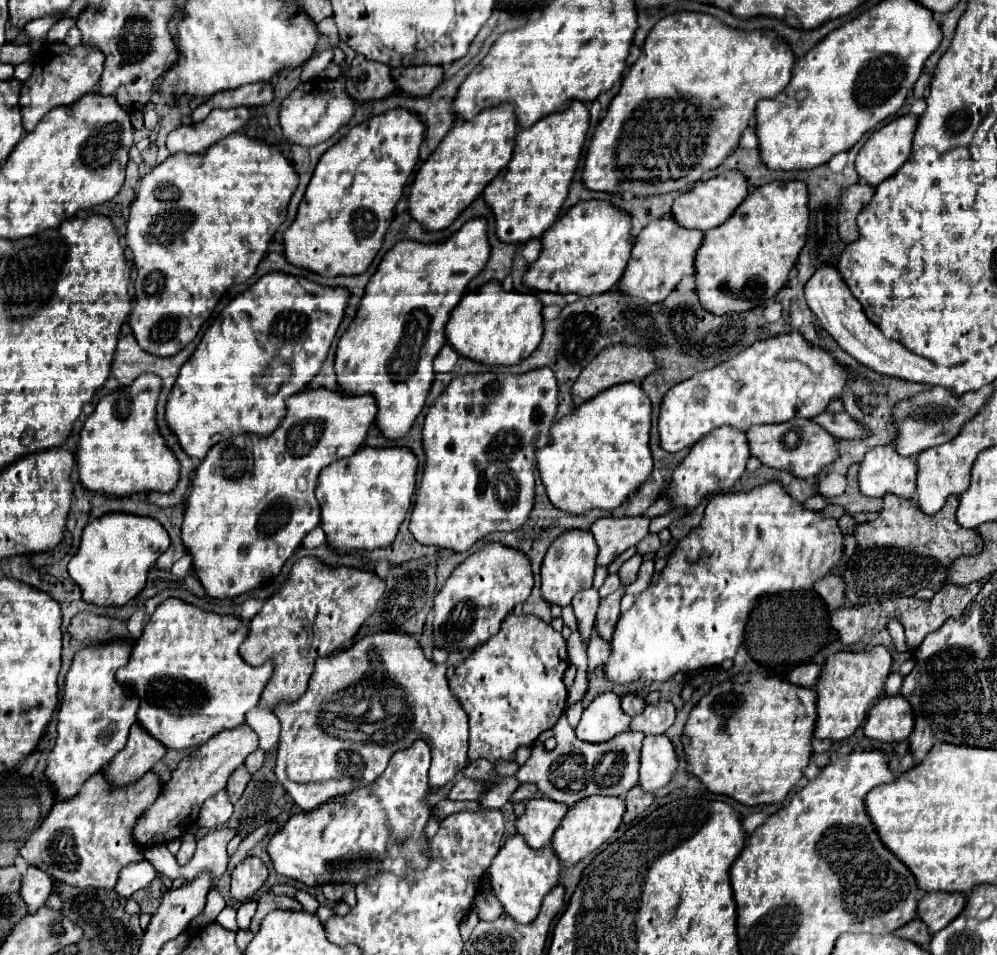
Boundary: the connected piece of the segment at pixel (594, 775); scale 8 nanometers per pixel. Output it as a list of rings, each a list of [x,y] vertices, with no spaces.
[[[564,714],[560,718],[560,722],[554,726],[554,730],[556,730],[556,742],[558,742],[556,748],[552,752],[548,752],[538,742],[534,746],[530,760],[516,774],[520,784],[532,782],[550,800],[564,802],[568,806],[572,806],[580,798],[592,796],[592,794],[622,796],[630,788],[636,786],[636,778],[638,778],[636,766],[640,764],[640,746],[642,746],[644,734],[626,730],[626,732],[616,734],[612,740],[608,740],[604,744],[588,744],[588,742],[580,742],[576,738],[576,734],[568,726]]]

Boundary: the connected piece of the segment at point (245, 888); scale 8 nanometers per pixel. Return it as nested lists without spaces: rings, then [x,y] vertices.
[[[248,856],[242,864],[238,864],[232,872],[230,894],[238,902],[246,902],[256,896],[256,892],[264,886],[268,878],[268,870],[264,862],[256,856]]]

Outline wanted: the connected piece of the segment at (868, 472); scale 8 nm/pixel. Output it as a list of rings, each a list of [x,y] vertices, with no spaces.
[[[892,444],[878,446],[860,464],[858,488],[868,498],[882,498],[892,492],[910,500],[916,492],[916,462],[896,454]]]

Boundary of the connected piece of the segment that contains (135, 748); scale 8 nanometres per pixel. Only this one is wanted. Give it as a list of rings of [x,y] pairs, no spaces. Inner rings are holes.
[[[134,724],[128,736],[128,744],[120,754],[116,754],[116,758],[112,758],[104,774],[112,786],[128,786],[146,774],[164,754],[166,748],[160,746],[160,742],[156,742],[146,730]]]

